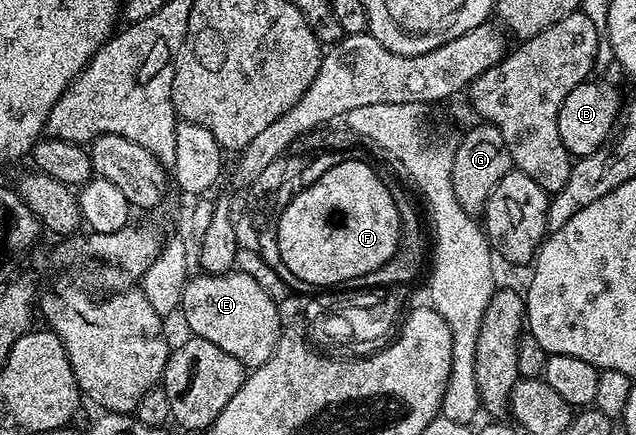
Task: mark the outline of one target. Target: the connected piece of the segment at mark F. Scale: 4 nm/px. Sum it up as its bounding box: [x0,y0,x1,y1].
[274,158,400,286]

